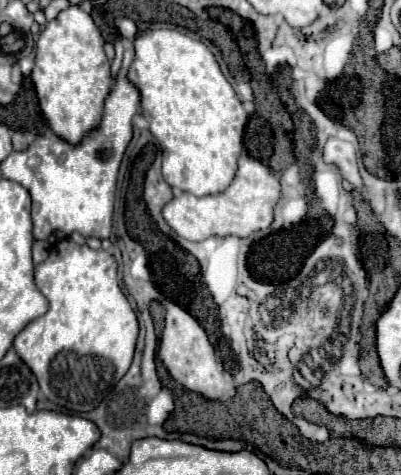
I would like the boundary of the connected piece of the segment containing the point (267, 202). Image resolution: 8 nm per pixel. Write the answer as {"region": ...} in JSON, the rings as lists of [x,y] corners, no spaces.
{"region":[[[240,155],[238,159],[238,171],[230,187],[216,195],[196,197],[190,193],[182,193],[180,197],[174,195],[164,207],[162,217],[164,221],[184,239],[188,241],[204,241],[208,237],[248,237],[250,233],[258,229],[266,229],[272,223],[272,207],[276,205],[280,197],[280,183],[274,171],[270,171],[260,161]]]}

